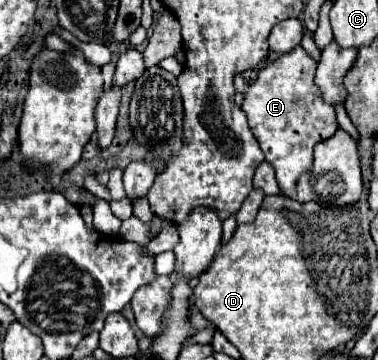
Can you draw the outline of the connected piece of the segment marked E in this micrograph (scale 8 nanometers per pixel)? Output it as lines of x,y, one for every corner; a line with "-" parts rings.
295,46
267,64
243,94
241,108
247,114
249,128
265,152
265,160
275,168
279,188
285,194
291,194
299,176
311,168
315,144
331,138
339,128
333,106
323,100
315,84
315,68
317,62
301,46

